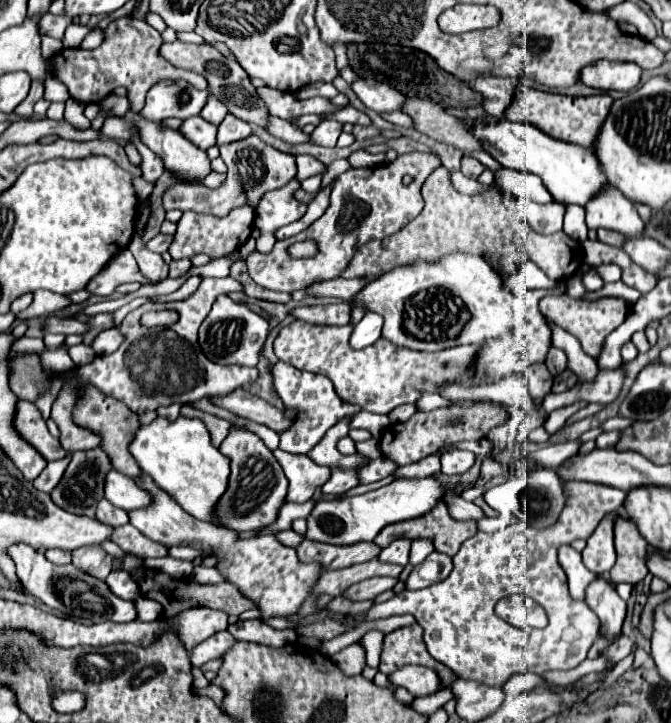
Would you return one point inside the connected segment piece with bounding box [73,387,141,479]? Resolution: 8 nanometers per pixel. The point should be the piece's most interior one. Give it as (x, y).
(118, 425)

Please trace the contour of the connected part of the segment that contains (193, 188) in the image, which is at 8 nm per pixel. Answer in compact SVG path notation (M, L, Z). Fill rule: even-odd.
M247 137L229 145L219 147L221 159L227 165L227 179L219 189L209 189L201 185L185 185L185 183L175 183L169 185L167 191L163 193L163 207L165 211L169 209L179 209L179 211L195 211L195 213L205 213L205 215L215 215L215 217L225 217L237 207L249 205L257 209L261 197L267 191L279 189L285 183L289 183L295 173L295 157L291 153L283 153L273 149L271 145L263 143L259 137Z

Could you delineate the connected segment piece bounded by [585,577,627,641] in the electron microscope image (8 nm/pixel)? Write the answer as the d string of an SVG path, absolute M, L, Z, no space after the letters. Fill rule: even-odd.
M599 577L597 581L593 581L593 585L589 585L585 603L601 621L599 635L609 639L609 641L617 639L621 635L621 625L625 621L627 605L615 593L615 587Z

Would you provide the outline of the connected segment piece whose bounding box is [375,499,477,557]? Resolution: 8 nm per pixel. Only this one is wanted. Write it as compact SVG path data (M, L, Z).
M440 499L425 515L409 519L409 521L401 521L401 523L393 523L387 525L379 535L377 535L377 545L385 547L389 545L389 541L397 539L397 537L409 537L409 539L417 539L417 537L429 537L433 539L435 551L441 551L449 557L453 557L461 543L469 537L473 537L477 533L477 521L457 521L449 515L449 507Z

